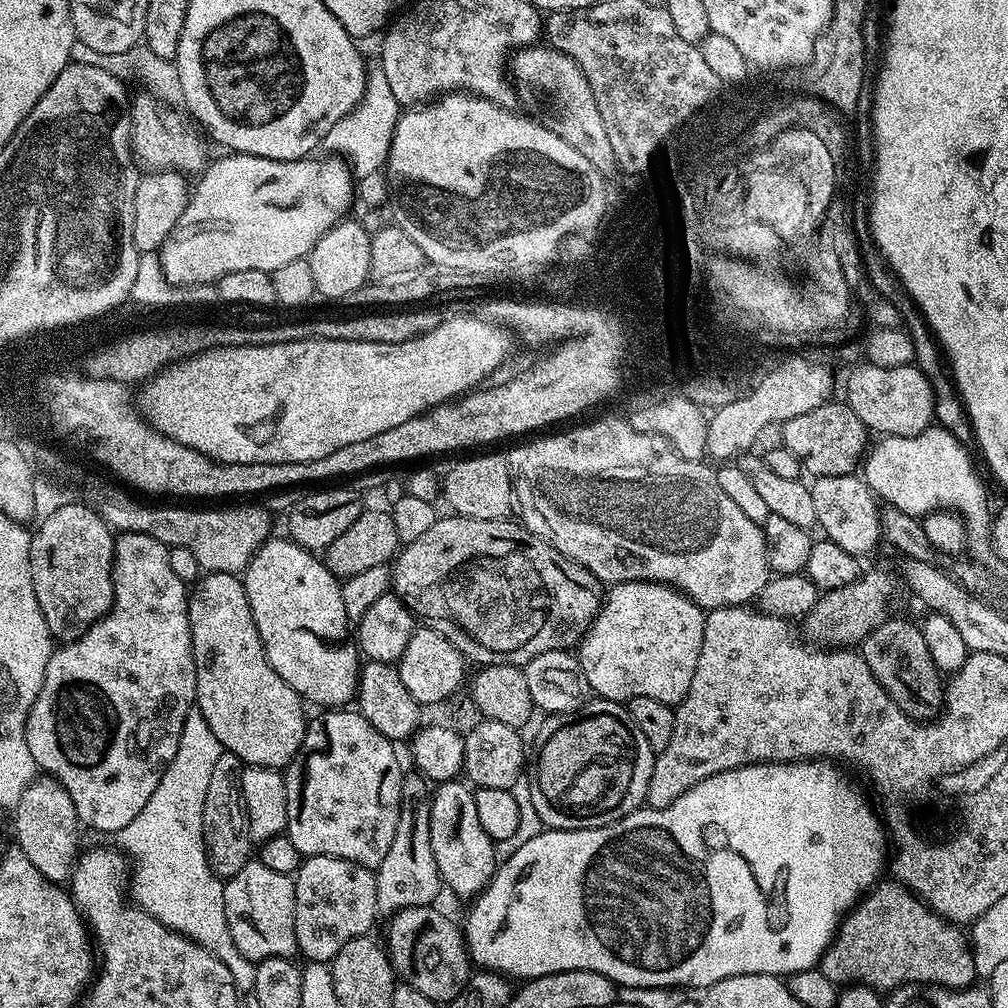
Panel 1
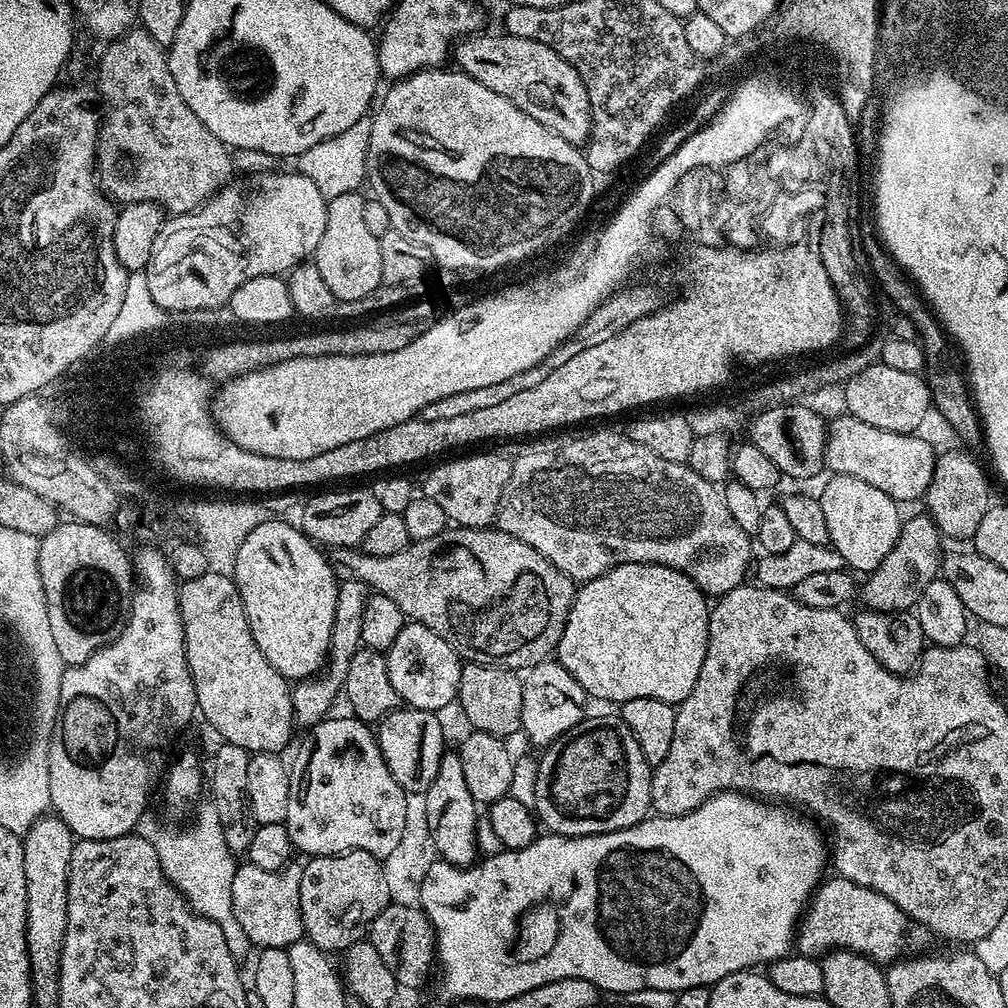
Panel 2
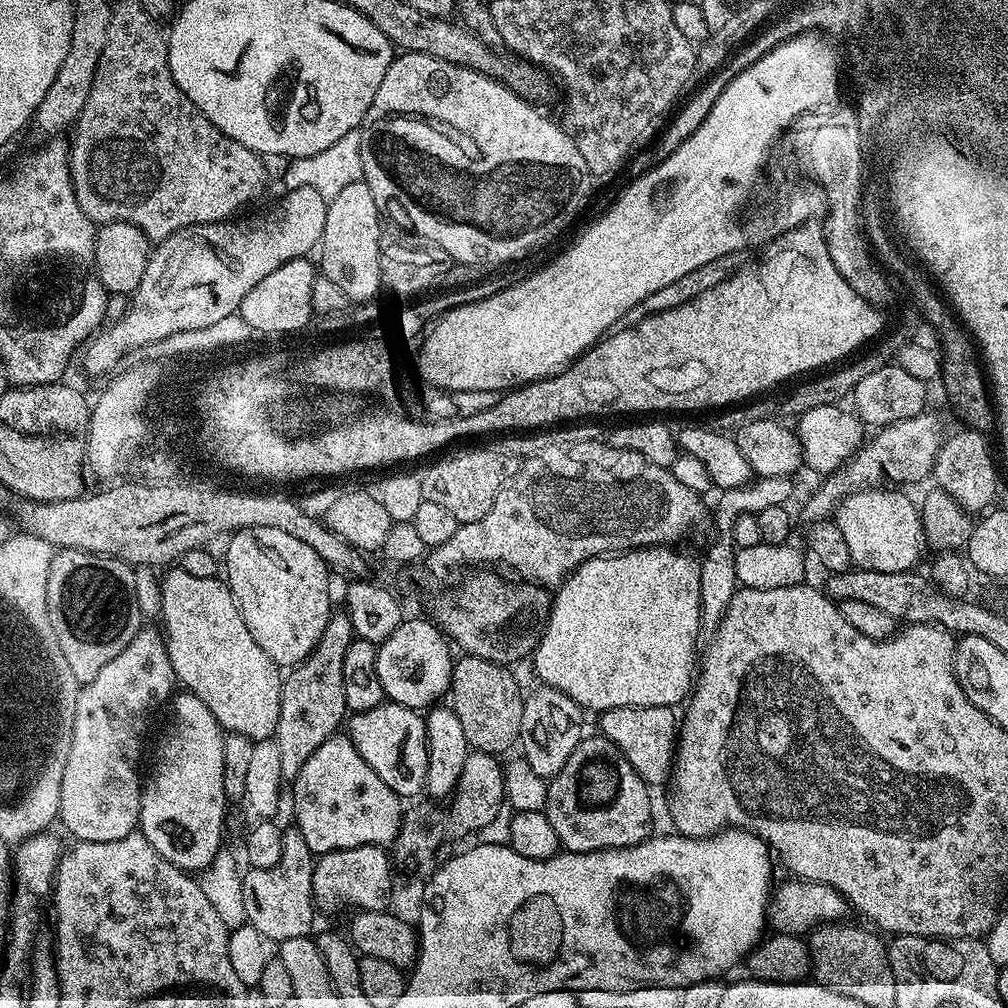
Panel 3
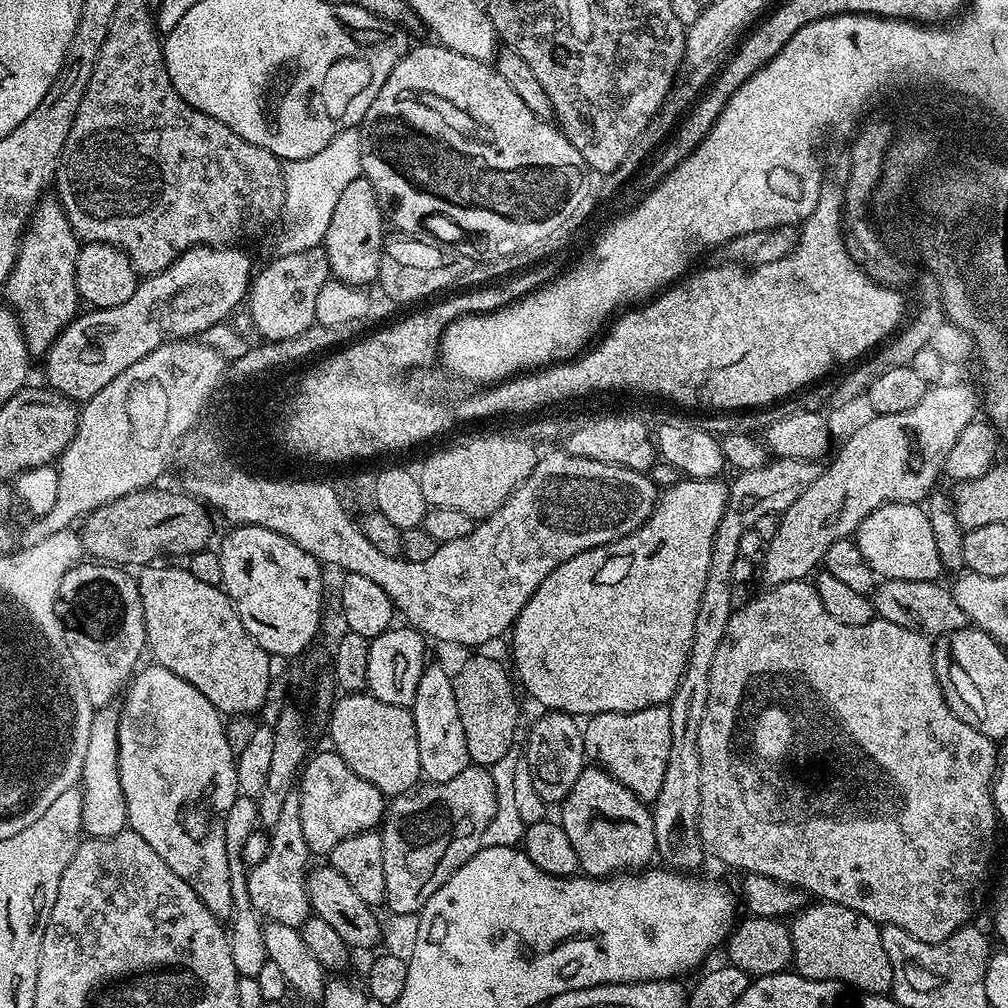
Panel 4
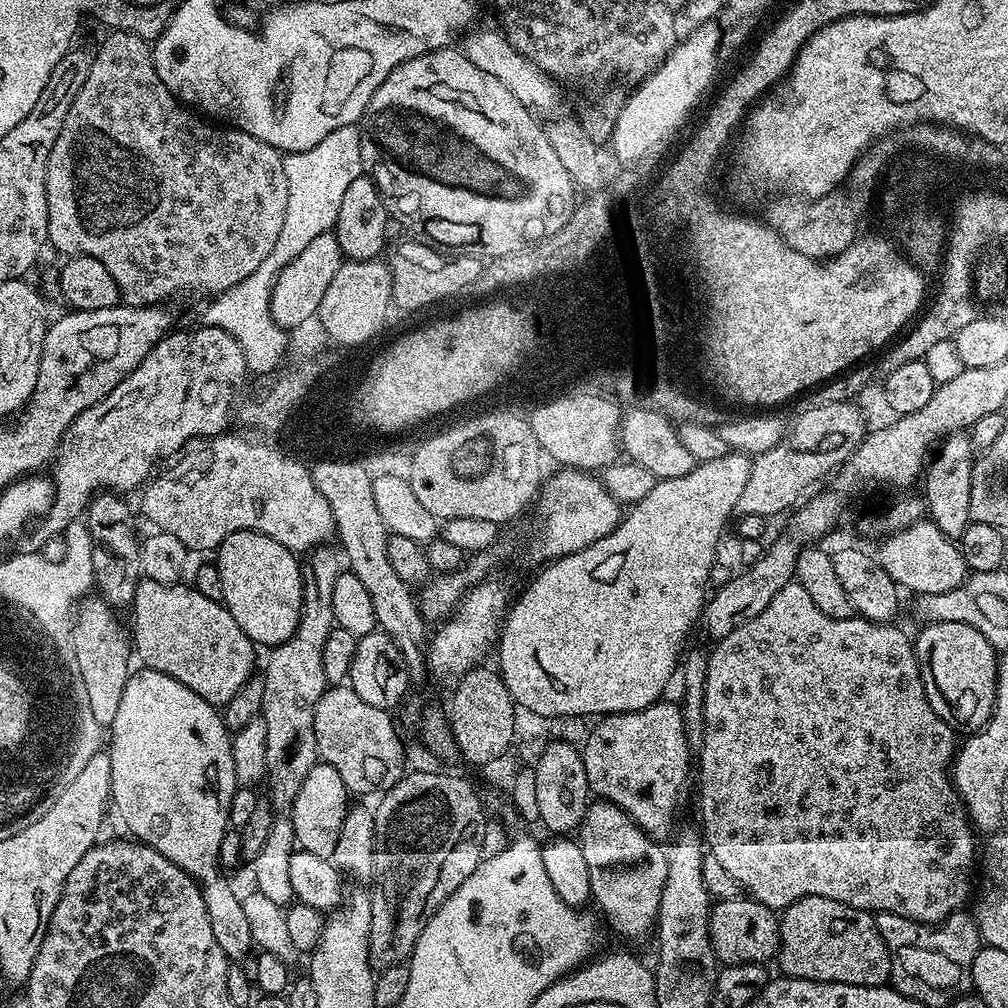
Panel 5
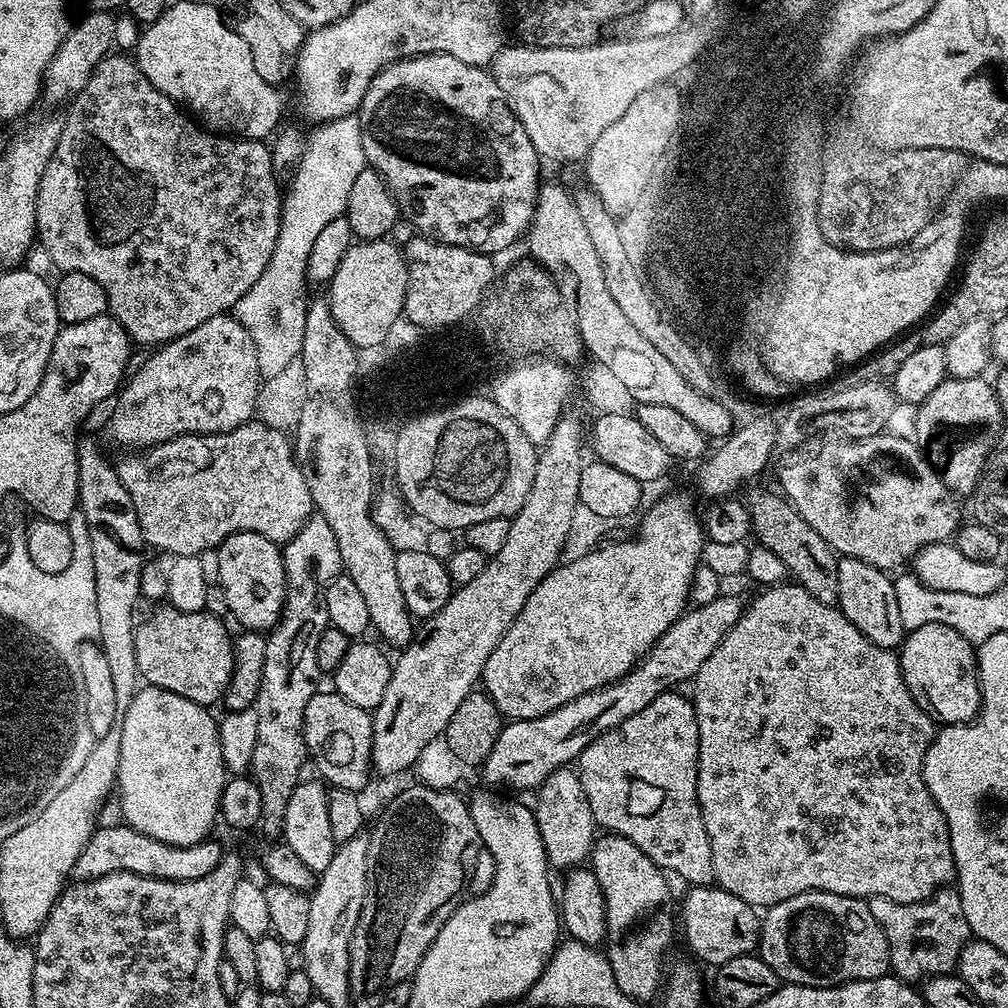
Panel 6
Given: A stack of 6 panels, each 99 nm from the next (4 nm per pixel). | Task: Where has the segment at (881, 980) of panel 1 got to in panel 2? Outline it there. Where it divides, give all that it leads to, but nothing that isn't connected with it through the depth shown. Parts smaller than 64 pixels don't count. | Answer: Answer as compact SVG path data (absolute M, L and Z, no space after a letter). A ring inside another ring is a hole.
M830 876L812 893L798 921L794 948L799 955L823 958L829 952L843 950L869 956L877 964L888 966L907 953L904 951L908 944L916 948L912 950L927 949L924 947L930 939L928 929L915 922L910 923L907 914L898 910L890 898L866 886L858 886L858 882L850 882L845 876Z

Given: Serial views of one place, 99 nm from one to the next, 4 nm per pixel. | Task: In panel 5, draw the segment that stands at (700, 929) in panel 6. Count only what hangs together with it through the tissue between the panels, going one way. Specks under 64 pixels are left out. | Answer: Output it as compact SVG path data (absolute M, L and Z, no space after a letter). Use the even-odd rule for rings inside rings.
M751 898L718 900L708 914L708 933L721 965L763 964L775 961L780 950L780 916Z

